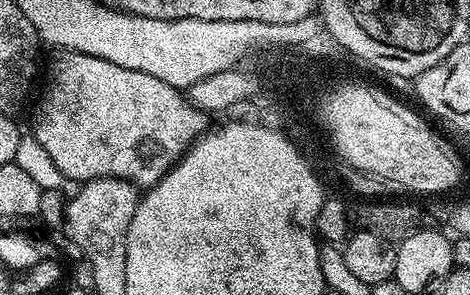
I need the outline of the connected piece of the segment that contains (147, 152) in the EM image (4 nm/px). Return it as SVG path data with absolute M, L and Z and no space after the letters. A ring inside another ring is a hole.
M64 51L56 56L59 57L51 64L51 73L47 76L47 89L44 90L43 97L39 100L39 109L35 112L33 135L37 142L41 142L41 146L45 146L45 154L49 154L49 158L53 158L53 166L57 166L57 170L61 170L61 174L65 174L71 180L86 182L112 176L118 180L127 180L140 190L154 188L155 183L168 170L175 167L180 156L188 151L204 132L208 131L208 113L195 107L180 89L161 82L161 78L153 78L153 74L141 74L141 70L125 70L125 66L117 66L113 62L105 62L105 58L93 58L89 54L81 54L80 52Z

